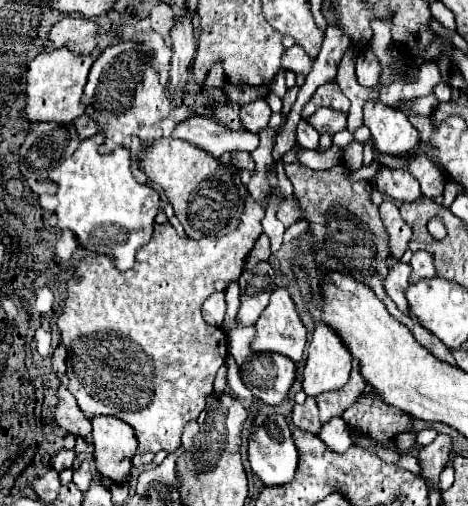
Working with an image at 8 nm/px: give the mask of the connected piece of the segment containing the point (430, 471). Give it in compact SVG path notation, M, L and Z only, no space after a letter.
M437 435L435 441L419 451L419 467L421 467L421 477L425 479L427 487L439 489L439 473L447 459L451 457L451 437L447 435Z

